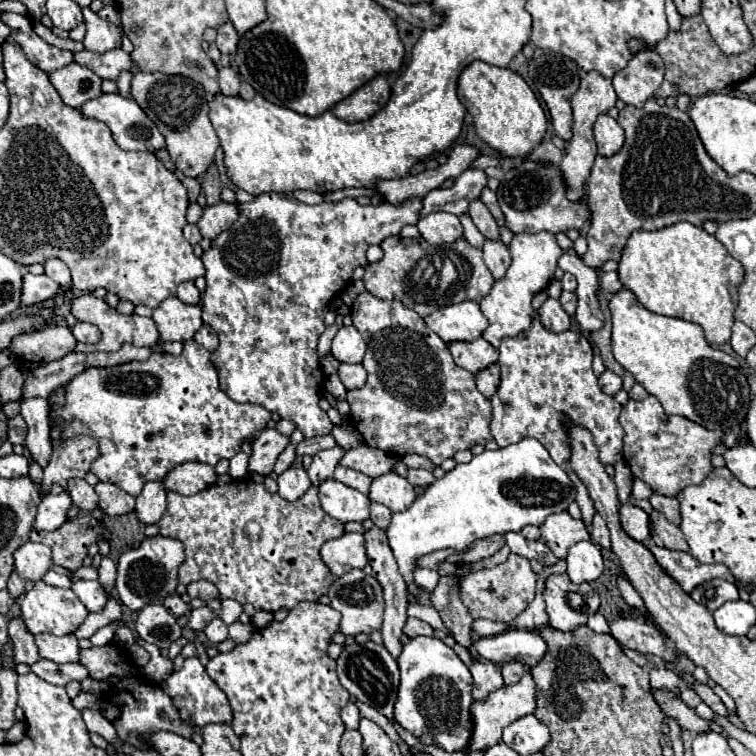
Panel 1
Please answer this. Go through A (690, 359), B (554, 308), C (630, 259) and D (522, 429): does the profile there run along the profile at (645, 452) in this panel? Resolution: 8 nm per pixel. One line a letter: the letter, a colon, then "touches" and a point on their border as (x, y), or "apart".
A: touches (683, 416)
B: apart
C: apart
D: touches (623, 431)

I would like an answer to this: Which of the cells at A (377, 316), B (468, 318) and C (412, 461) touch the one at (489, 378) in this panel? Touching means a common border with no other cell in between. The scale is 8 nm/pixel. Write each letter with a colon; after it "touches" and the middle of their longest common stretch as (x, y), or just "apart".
A: touches (479, 390)
B: apart
C: apart

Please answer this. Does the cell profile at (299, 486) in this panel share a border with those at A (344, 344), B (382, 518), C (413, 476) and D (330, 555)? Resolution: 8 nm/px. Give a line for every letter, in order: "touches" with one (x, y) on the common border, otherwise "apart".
A: apart
B: apart
C: apart
D: apart

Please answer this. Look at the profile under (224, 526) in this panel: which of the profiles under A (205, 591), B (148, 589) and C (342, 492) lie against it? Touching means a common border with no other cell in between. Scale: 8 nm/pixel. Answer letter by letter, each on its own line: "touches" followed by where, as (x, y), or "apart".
A: touches (211, 583)
B: touches (183, 551)
C: touches (325, 510)

